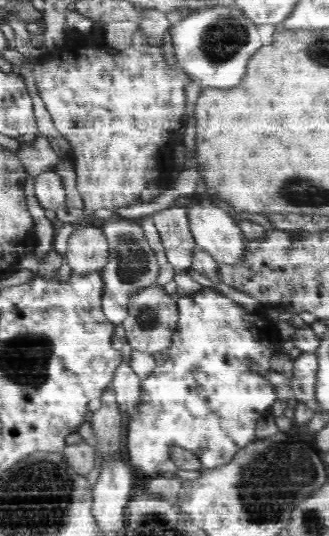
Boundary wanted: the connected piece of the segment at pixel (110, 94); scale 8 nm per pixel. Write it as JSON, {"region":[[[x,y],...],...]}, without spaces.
{"region":[[[102,25],[96,27],[90,27],[88,31],[81,31],[81,29],[74,29],[73,27],[67,28],[66,41],[61,49],[62,55],[51,55],[45,62],[39,62],[37,64],[34,79],[43,103],[47,111],[51,115],[51,119],[54,126],[59,131],[59,135],[63,139],[67,140],[69,147],[71,147],[71,153],[67,157],[69,162],[72,162],[75,173],[77,189],[81,194],[84,201],[84,211],[91,217],[95,218],[92,214],[93,210],[100,208],[107,208],[114,211],[119,209],[128,209],[128,207],[135,206],[136,203],[142,201],[141,192],[151,185],[165,184],[169,175],[172,172],[179,170],[182,173],[186,172],[185,164],[179,165],[175,162],[174,147],[177,145],[185,146],[183,142],[177,139],[177,131],[181,129],[181,123],[183,122],[183,115],[185,115],[185,101],[187,101],[187,87],[191,83],[195,83],[193,76],[189,76],[189,73],[185,72],[185,69],[181,68],[181,63],[178,61],[169,67],[167,61],[165,61],[165,49],[163,49],[162,37],[156,39],[155,36],[145,32],[143,27],[136,27],[135,32],[131,32],[130,43],[123,49],[109,48],[106,45],[108,37],[105,37],[102,32]]]}

